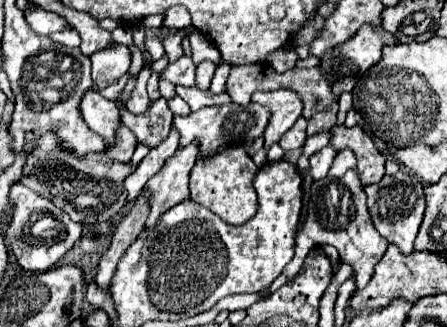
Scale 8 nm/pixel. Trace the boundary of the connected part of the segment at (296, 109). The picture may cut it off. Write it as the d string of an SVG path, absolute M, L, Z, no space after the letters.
M276 90L276 92L256 92L252 96L254 102L268 106L272 116L268 128L264 132L264 150L270 150L272 144L280 140L280 136L294 126L294 122L302 116L302 98L294 90Z

